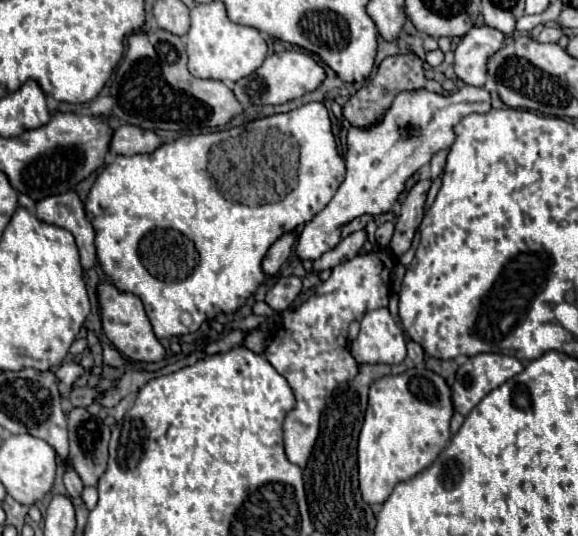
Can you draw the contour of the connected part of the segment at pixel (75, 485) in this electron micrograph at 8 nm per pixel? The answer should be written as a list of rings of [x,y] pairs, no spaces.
[[[67,471],[67,473],[65,473],[65,487],[67,487],[67,495],[69,495],[71,499],[79,499],[79,497],[81,497],[83,483],[81,483],[81,479],[77,477],[75,471]]]

